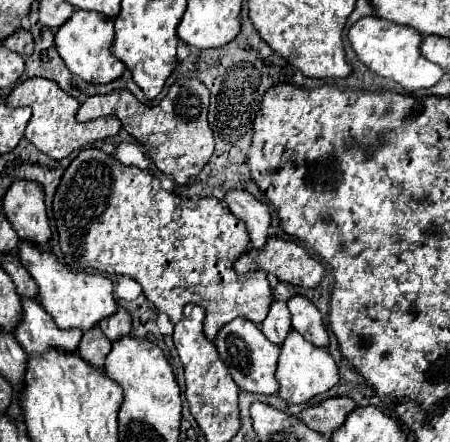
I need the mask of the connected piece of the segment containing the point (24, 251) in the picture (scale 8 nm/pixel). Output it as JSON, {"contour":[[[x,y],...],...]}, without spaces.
{"contour":[[[21,242],[19,258],[21,258],[23,266],[27,268],[27,272],[31,274],[31,278],[39,286],[41,306],[53,316],[53,320],[57,322],[57,326],[61,326],[61,330],[79,328],[85,332],[101,322],[99,328],[111,342],[115,342],[117,338],[123,338],[125,334],[131,334],[131,316],[123,308],[117,310],[117,302],[113,298],[113,282],[107,276],[73,272],[73,270],[65,268],[53,252],[41,252],[31,242]]]}

